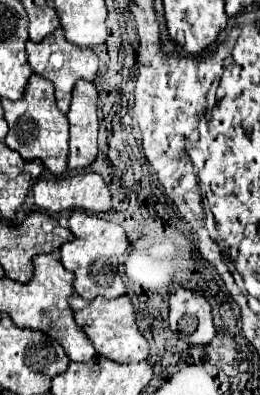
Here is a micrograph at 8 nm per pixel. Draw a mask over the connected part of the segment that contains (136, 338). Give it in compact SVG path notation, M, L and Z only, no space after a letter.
M73 295L69 299L69 305L73 309L75 321L87 333L87 337L93 341L99 355L103 355L111 361L117 361L117 363L139 363L139 361L147 359L149 345L147 345L147 339L137 329L135 309L127 295L117 297L117 299L93 299L93 303L81 299L79 295Z

